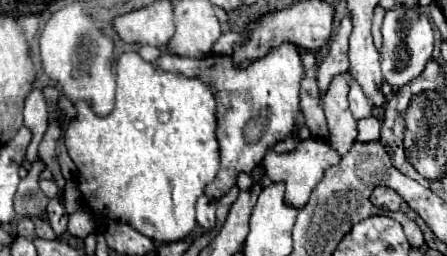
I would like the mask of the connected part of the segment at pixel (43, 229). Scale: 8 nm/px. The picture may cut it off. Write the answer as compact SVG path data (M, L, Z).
M34 217L34 225L36 225L36 235L40 239L56 239L56 233L52 231L52 227L42 217Z

